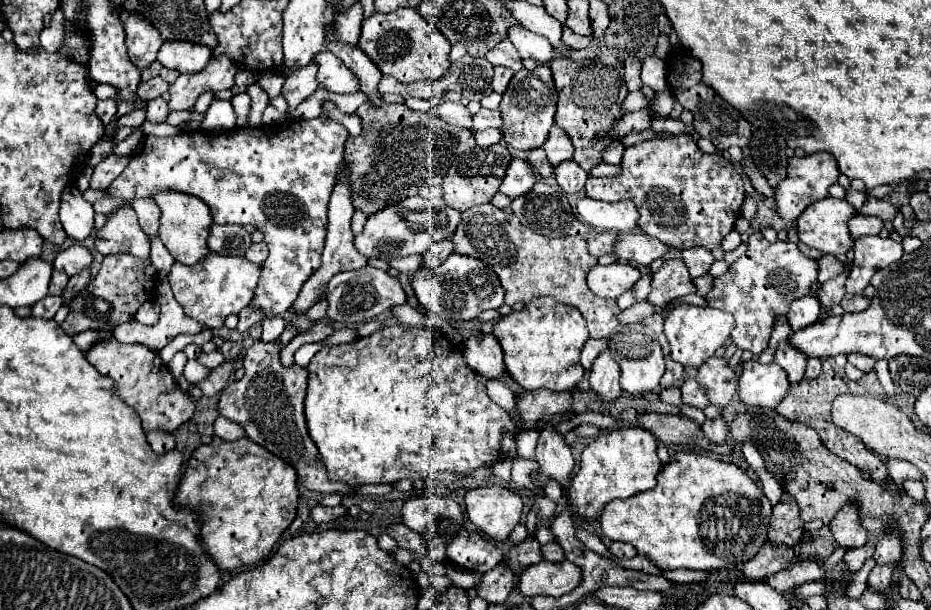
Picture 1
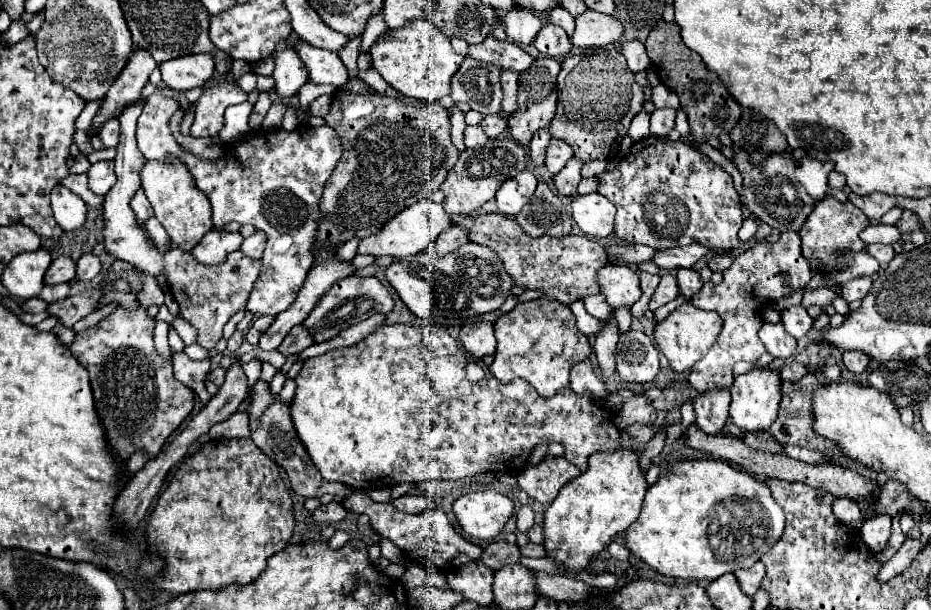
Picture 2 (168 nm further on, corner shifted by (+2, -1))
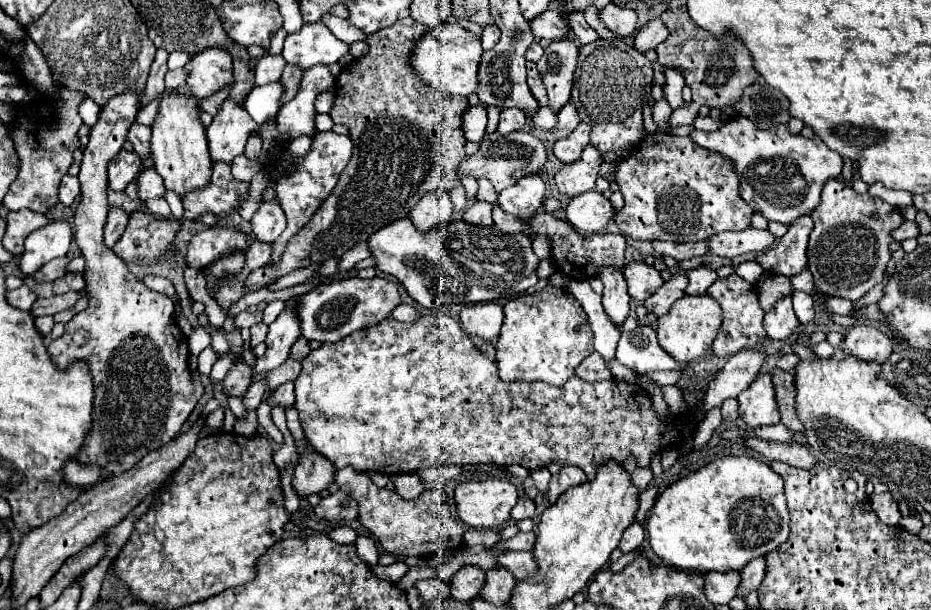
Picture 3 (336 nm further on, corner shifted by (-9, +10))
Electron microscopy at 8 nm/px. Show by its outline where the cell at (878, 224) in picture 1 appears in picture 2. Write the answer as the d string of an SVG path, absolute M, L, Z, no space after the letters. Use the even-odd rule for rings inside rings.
M876 223L876 225L868 225L862 233L860 239L868 245L868 243L896 243L900 239L900 231L896 229L896 225L884 225L884 223Z

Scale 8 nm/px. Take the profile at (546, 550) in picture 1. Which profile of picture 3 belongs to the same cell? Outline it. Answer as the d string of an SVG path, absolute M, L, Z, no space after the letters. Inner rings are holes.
M517 532L511 540L499 541L494 547L496 554L501 551L531 551L535 542L535 532Z

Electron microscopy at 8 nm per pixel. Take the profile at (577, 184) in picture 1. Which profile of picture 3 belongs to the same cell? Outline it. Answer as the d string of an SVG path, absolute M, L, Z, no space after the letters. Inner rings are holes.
M587 146L577 162L565 164L555 174L557 190L567 198L575 198L583 192L593 190L595 180L599 178L601 164L603 164L603 152L595 150L595 146Z

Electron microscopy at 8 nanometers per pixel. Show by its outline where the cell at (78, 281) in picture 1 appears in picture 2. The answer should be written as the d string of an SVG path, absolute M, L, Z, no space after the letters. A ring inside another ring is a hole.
M84 253L78 259L78 269L76 269L76 279L78 281L92 281L100 273L100 259L96 255Z

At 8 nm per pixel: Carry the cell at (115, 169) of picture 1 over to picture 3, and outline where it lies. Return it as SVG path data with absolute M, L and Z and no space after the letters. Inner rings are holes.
M121 150L109 162L109 188L111 190L125 190L127 184L135 180L139 170L141 170L141 158L135 152Z

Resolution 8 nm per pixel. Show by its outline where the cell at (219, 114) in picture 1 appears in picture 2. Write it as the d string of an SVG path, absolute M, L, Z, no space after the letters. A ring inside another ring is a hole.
M240 103L240 105L230 105L224 113L224 127L218 133L220 141L232 141L232 139L242 139L248 133L248 115L252 111L252 105Z

